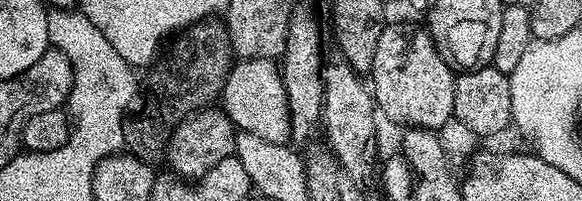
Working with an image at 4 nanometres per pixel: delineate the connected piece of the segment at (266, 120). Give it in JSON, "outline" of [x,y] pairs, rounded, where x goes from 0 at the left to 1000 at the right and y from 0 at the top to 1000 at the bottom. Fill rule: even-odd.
{"outline":[[[460,289],[407,299],[385,408],[378,532],[395,582],[407,647],[435,662],[440,682],[473,716],[488,716],[500,697],[488,393],[473,299]]]}

